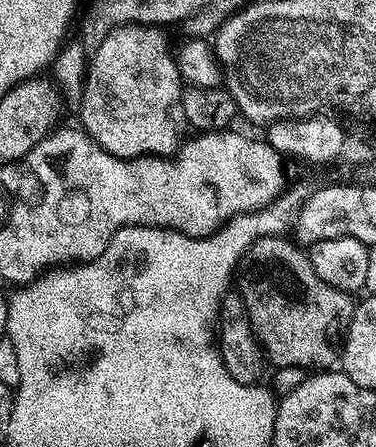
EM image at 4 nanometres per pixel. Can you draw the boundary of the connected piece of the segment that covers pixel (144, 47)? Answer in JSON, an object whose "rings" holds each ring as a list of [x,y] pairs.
{"rings":[[[128,23],[125,27],[115,27],[107,32],[107,36],[97,48],[97,53],[93,53],[85,67],[85,80],[83,81],[83,103],[77,114],[77,119],[81,124],[82,130],[91,140],[101,149],[105,149],[110,155],[116,155],[122,159],[139,159],[143,155],[162,155],[170,157],[179,150],[184,142],[185,120],[183,118],[183,92],[185,84],[179,75],[179,65],[176,56],[173,54],[173,47],[167,44],[167,35],[162,26],[144,25],[141,23]]]}

